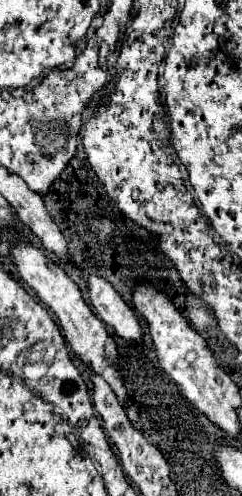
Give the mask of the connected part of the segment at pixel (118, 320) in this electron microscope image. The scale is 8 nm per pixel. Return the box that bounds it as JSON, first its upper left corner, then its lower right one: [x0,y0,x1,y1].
[87,274,143,342]

